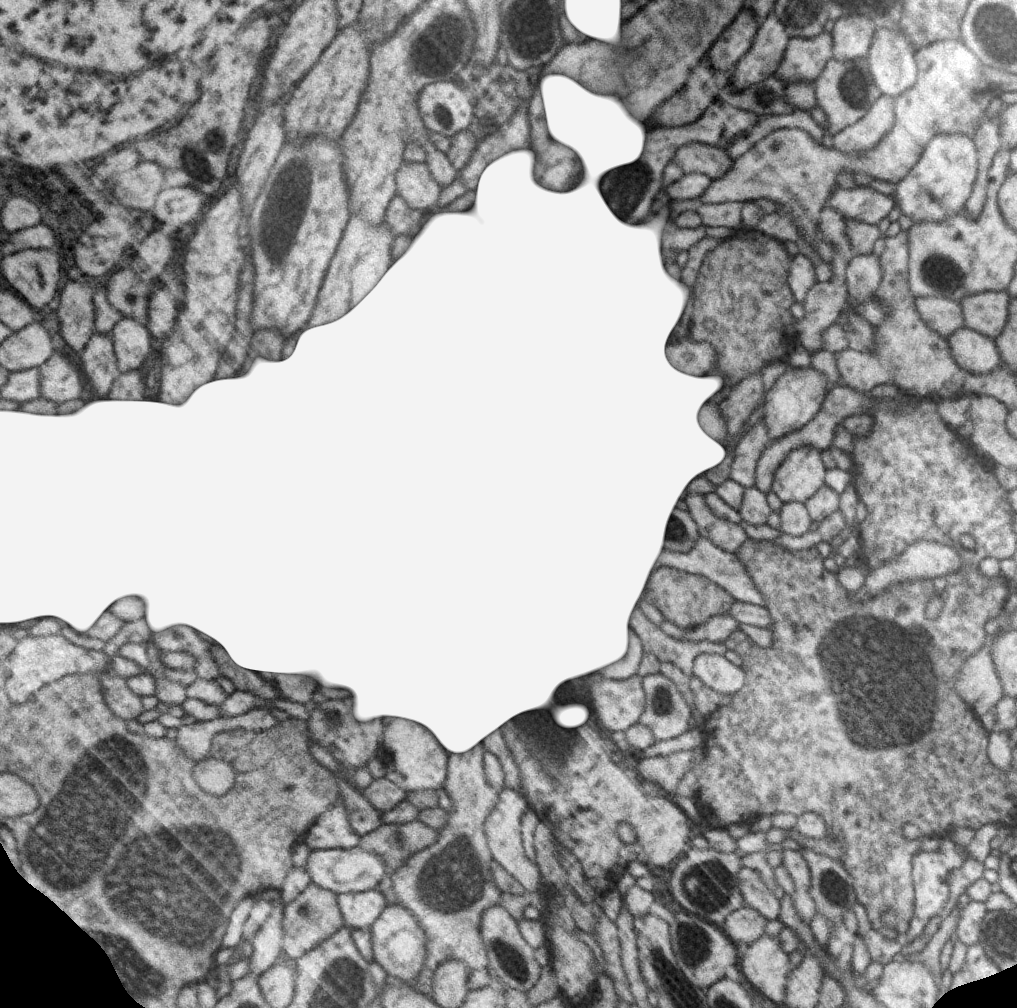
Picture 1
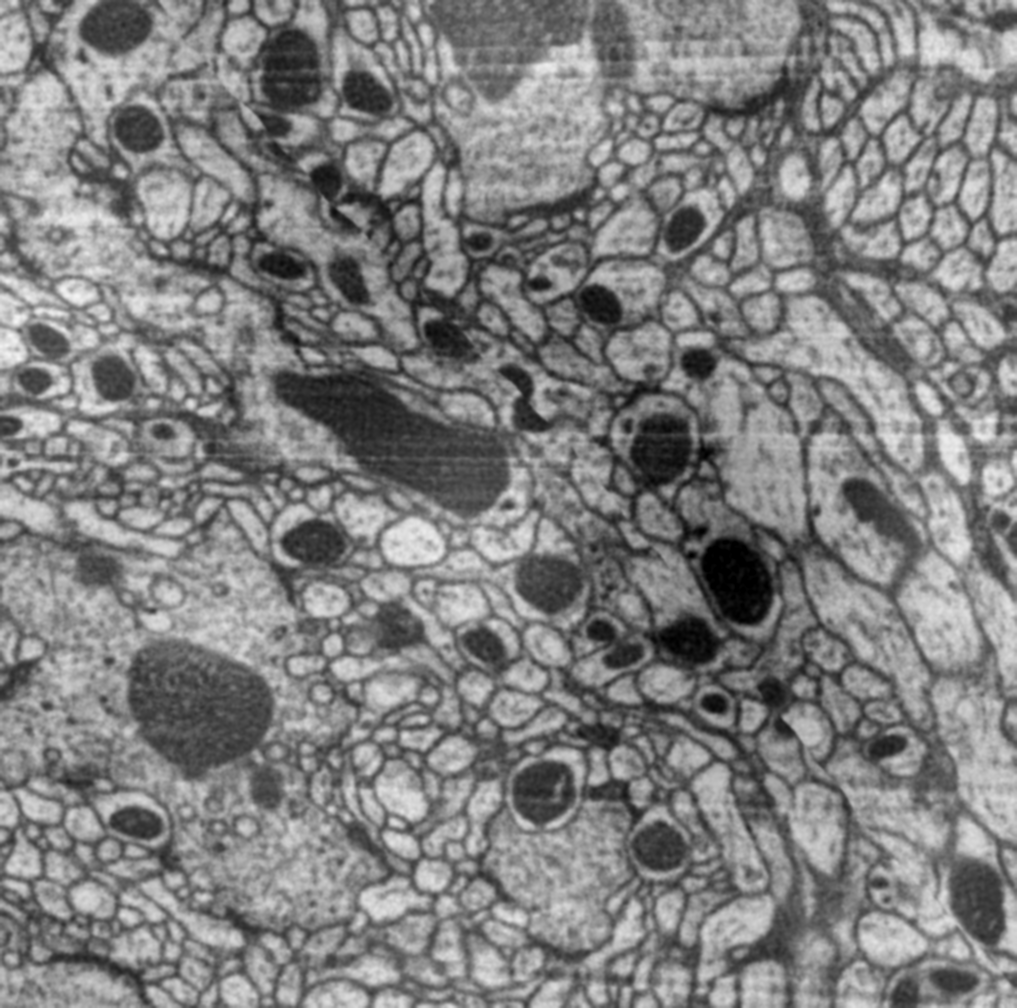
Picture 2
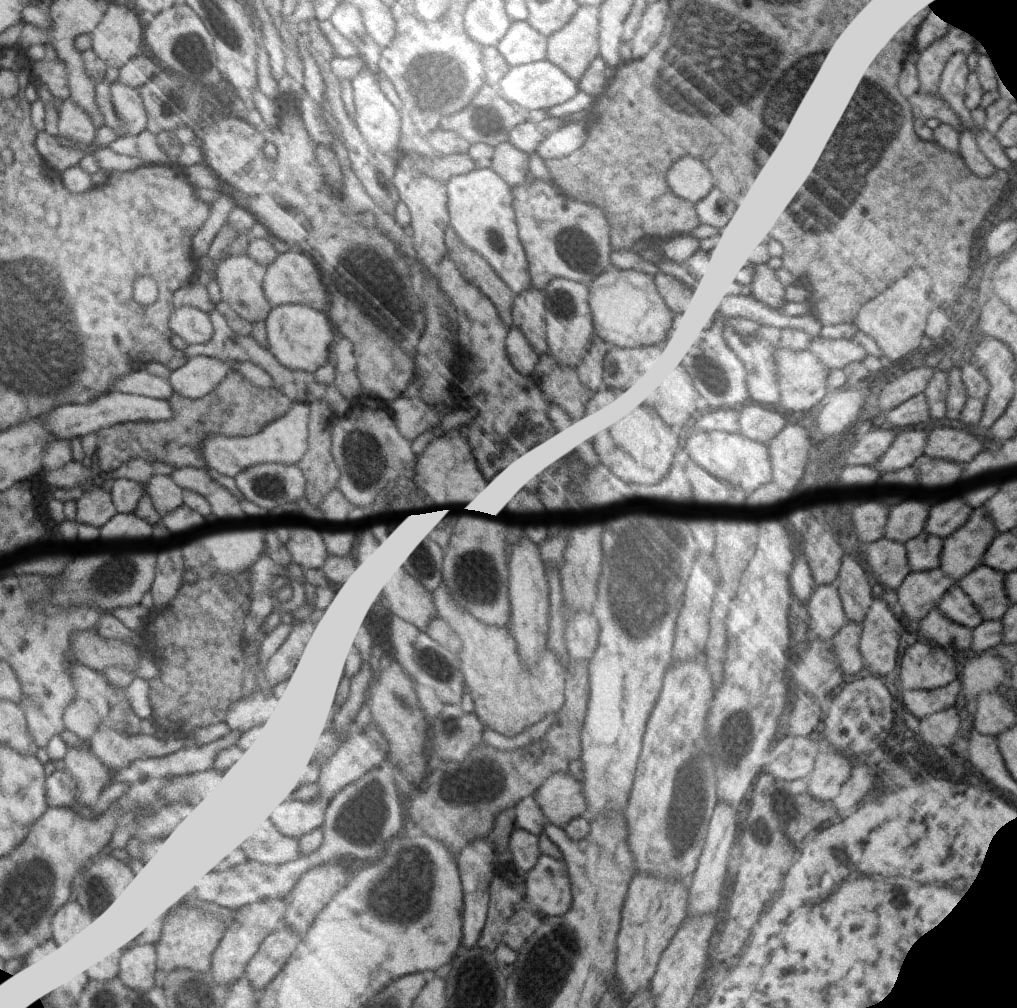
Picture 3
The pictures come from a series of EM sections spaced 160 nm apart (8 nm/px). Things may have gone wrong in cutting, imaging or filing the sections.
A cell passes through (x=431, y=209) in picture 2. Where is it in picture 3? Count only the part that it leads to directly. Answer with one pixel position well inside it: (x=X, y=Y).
(x=481, y=213)

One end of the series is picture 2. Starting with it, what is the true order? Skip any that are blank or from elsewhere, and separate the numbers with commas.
2, 1, 3

